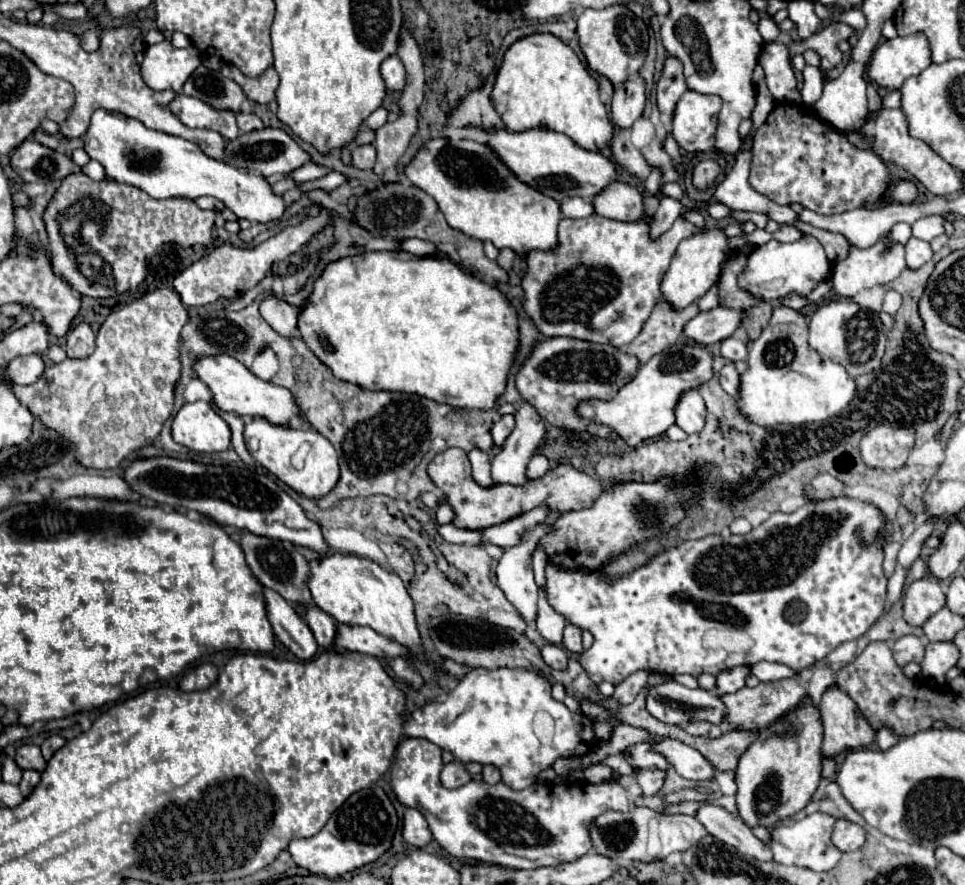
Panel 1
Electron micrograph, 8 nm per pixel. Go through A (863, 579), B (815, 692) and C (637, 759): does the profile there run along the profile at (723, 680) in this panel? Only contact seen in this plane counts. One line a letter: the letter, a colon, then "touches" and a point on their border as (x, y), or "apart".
A: touches (732, 667)
B: apart
C: apart

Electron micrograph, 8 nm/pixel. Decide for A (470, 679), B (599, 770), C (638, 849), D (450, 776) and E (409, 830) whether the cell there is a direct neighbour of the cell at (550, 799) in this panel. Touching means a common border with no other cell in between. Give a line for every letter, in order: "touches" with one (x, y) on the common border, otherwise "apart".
A: touches (425, 739)
B: touches (598, 783)
C: touches (597, 816)
D: touches (450, 787)
E: touches (424, 820)

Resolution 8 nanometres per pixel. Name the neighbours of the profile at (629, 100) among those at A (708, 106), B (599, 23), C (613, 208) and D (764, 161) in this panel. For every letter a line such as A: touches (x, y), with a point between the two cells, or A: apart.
A: apart
B: touches (627, 80)
C: apart
D: apart

